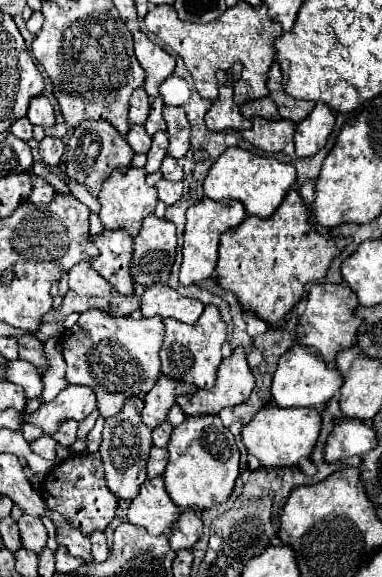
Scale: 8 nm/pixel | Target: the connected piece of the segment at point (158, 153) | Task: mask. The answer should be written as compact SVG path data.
M158 131L154 137L152 137L152 147L148 151L148 163L146 163L146 173L156 173L160 171L160 165L162 165L162 159L166 157L166 151L168 151L168 133L166 131Z

